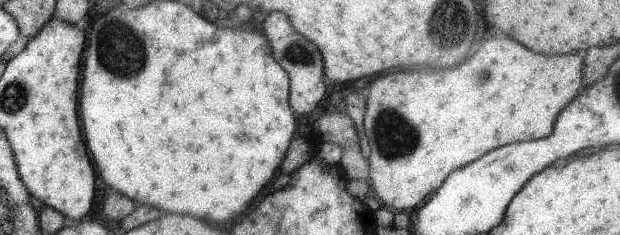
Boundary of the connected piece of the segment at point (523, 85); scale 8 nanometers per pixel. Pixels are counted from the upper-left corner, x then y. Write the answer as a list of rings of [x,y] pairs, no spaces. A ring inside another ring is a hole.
[[[489,37],[487,41],[483,41],[483,45],[479,45],[479,49],[471,55],[471,59],[467,59],[465,63],[461,63],[459,67],[453,69],[413,69],[413,71],[401,71],[399,73],[391,73],[391,75],[383,75],[377,77],[368,88],[366,98],[366,108],[364,109],[362,126],[365,137],[367,137],[368,146],[370,149],[369,157],[366,159],[368,163],[368,178],[367,184],[370,193],[375,196],[375,199],[382,207],[391,211],[411,212],[415,205],[419,205],[429,193],[433,193],[441,182],[453,170],[459,169],[461,166],[467,165],[470,161],[481,157],[484,153],[492,149],[522,142],[525,140],[534,140],[542,137],[547,137],[553,129],[553,124],[557,114],[578,94],[582,89],[582,65],[583,54],[579,55],[555,55],[555,57],[545,57],[545,55],[537,55],[529,49],[525,49],[523,45],[517,45],[513,39],[507,37]]]

